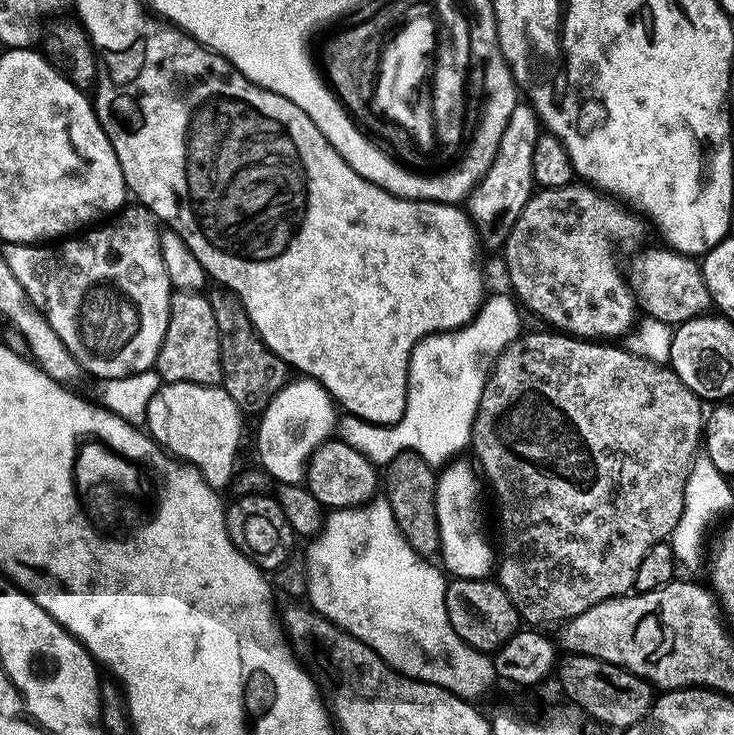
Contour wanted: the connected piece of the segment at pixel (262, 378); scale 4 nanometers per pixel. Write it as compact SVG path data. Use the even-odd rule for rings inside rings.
M216 286L213 289L213 292L207 293L207 298L214 310L214 322L218 330L222 386L245 413L255 413L263 409L279 388L289 383L290 369L282 358L275 356L262 342L240 300L223 287Z

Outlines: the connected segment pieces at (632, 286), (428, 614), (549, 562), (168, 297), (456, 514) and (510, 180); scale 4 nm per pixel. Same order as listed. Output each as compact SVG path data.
M667 246L644 248L626 266L626 283L633 301L645 317L669 326L703 316L713 307L712 295L704 281L701 265L691 256L674 252Z
M373 498L367 503L357 504L353 508L337 508L329 511L327 515L328 517L326 515L323 517L315 535L307 541L309 542L308 553L302 556L303 570L307 575L306 600L309 600L307 603L324 619L344 632L349 632L354 639L361 640L366 646L373 648L396 672L408 676L411 680L421 680L427 684L433 684L435 680L440 680L440 660L452 660L452 635L455 634L455 630L452 629L448 621L444 606L445 573L437 565L436 569L434 565L428 564L432 562L424 559L406 542L406 538L398 530L394 514L390 510L390 502L386 499Z
M556 330L521 334L496 357L491 369L487 391L500 392L500 396L485 395L482 407L472 423L471 451L476 451L475 463L480 463L479 471L488 475L492 488L496 491L496 500L500 503L500 524L512 537L504 544L504 557L499 557L498 583L506 590L517 613L529 620L529 625L544 626L555 620L567 622L573 620L595 604L603 600L612 600L623 596L632 588L636 570L642 558L656 544L671 537L674 526L684 509L684 483L688 477L688 467L692 457L697 455L702 440L705 409L700 397L695 396L678 378L671 367L655 364L641 356L635 356L627 347L615 348L612 342L593 342L588 338L577 338L561 334Z
M143 206L135 207L125 207L123 210L115 213L107 222L101 223L99 226L80 234L85 234L85 236L77 235L75 238L64 238L59 242L53 243L51 246L41 246L40 244L4 244L2 248L4 250L2 252L2 259L6 262L6 266L10 266L14 278L18 278L22 290L26 290L30 303L48 320L54 330L54 334L58 336L66 350L80 364L81 369L85 373L89 372L92 376L101 376L104 382L121 379L123 376L134 375L136 372L151 369L155 365L156 354L162 344L162 338L166 334L168 308L172 304L174 289L170 278L166 274L166 266L162 262L162 250L160 249L161 229L158 227L158 221L147 208Z
M456 458L451 462L445 463L439 469L436 486L434 491L434 509L436 511L436 530L440 535L438 556L444 559L442 568L445 573L462 580L483 580L491 577L494 572L494 556L492 560L492 548L488 545L488 540L484 537L484 520L480 517L480 504L476 499L480 496L480 484L476 481L477 473L473 465Z
M517 102L514 114L502 134L502 140L496 150L492 165L466 196L468 219L478 229L479 239L488 248L503 249L518 214L526 202L534 195L532 171L530 170L530 150L538 135L538 117L531 104Z

